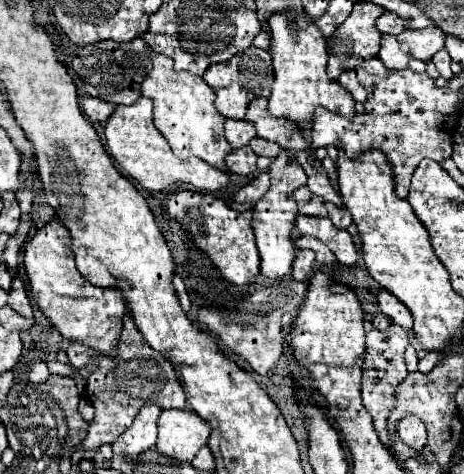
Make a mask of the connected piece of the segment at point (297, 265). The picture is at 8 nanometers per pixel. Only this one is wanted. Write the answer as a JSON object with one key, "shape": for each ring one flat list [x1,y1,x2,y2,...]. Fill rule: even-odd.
{"shape":[[311,249,297,251,295,263,293,263,293,279,295,281,305,281,315,269,315,253]]}

